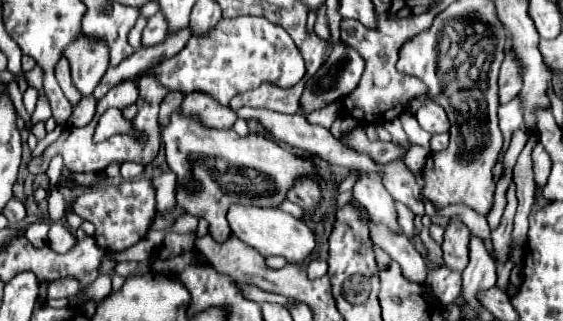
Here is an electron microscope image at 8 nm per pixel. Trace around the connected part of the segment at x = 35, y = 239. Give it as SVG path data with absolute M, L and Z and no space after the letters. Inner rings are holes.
M48 222L32 224L32 226L26 230L26 238L28 238L34 246L46 246L46 234L48 234L48 228L50 228Z

